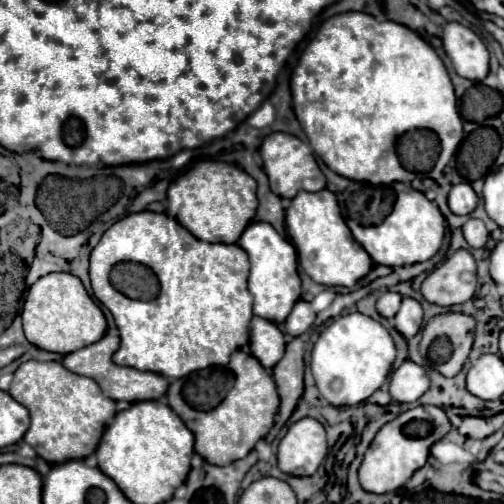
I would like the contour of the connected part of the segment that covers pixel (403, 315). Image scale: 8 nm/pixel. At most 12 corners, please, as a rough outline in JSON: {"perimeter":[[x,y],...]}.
{"perimeter":[[404,298],[394,326],[404,338],[422,328],[422,306]]}

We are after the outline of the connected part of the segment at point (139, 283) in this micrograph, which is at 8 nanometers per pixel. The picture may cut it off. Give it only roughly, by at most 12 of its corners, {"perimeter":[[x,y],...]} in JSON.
{"perimeter":[[138,212],[90,256],[118,366],[248,344],[248,254]]}

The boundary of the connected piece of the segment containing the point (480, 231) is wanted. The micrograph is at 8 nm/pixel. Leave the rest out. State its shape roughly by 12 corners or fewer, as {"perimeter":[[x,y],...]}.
{"perimeter":[[470,218],[464,238],[472,248],[484,248],[488,230],[482,220]]}

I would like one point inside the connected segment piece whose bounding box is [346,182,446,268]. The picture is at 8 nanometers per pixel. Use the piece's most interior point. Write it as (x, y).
(413, 233)

